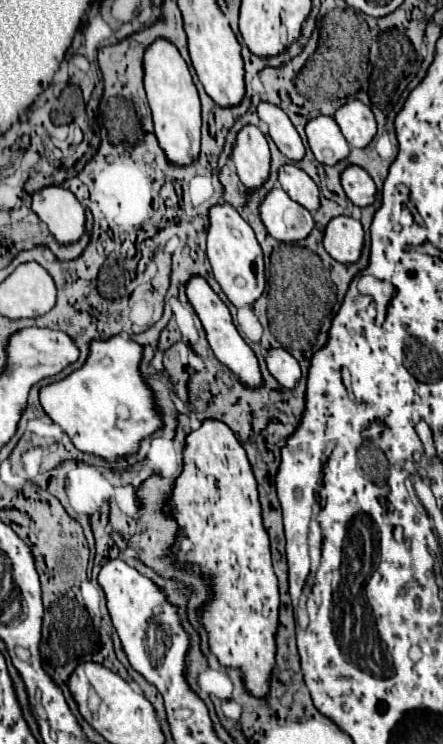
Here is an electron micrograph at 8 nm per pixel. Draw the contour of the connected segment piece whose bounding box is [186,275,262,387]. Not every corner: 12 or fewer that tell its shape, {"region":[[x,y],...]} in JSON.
{"region":[[206,279],[186,295],[214,355],[244,385],[260,383],[258,361]]}

